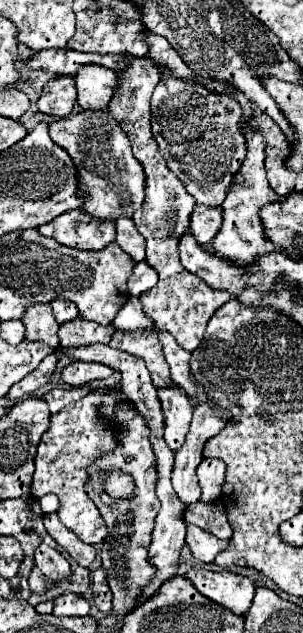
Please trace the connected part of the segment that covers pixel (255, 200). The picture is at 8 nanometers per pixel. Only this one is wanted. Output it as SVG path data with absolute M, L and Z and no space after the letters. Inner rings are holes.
M252 132L250 136L246 136L246 144L248 144L248 154L246 160L236 176L236 186L230 186L228 196L222 204L222 226L218 230L218 234L212 240L212 250L216 256L238 264L238 266L250 266L256 264L262 256L272 254L272 252L282 252L284 248L276 246L274 242L270 242L264 234L264 224L260 220L260 210L266 204L272 202L282 202L284 198L278 196L268 184L266 184L266 174L262 172L262 136L258 136L256 132Z

